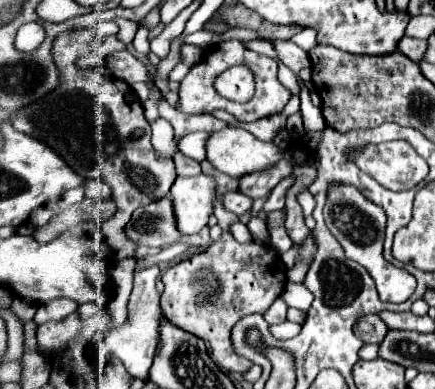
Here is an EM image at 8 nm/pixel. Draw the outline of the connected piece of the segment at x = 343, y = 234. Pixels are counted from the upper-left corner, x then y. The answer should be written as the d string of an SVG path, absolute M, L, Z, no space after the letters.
M339 183L339 187L333 185L327 191L327 203L325 203L323 215L325 215L325 225L337 237L337 241L343 245L347 257L361 263L371 273L371 277L375 279L379 297L383 302L398 304L409 299L417 287L415 277L405 269L393 266L383 258L387 215L381 207L377 207L373 201L369 201L357 187Z

